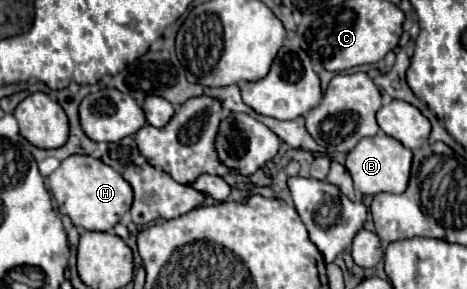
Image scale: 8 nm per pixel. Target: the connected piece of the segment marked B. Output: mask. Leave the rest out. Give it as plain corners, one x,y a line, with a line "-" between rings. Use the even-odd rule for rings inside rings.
379,132
371,138
363,138
349,154
345,168
349,170
355,192
361,194
379,194
379,192
393,192
399,194
407,188
409,180
409,170
411,170
411,150
399,144
399,140
387,136
385,132

